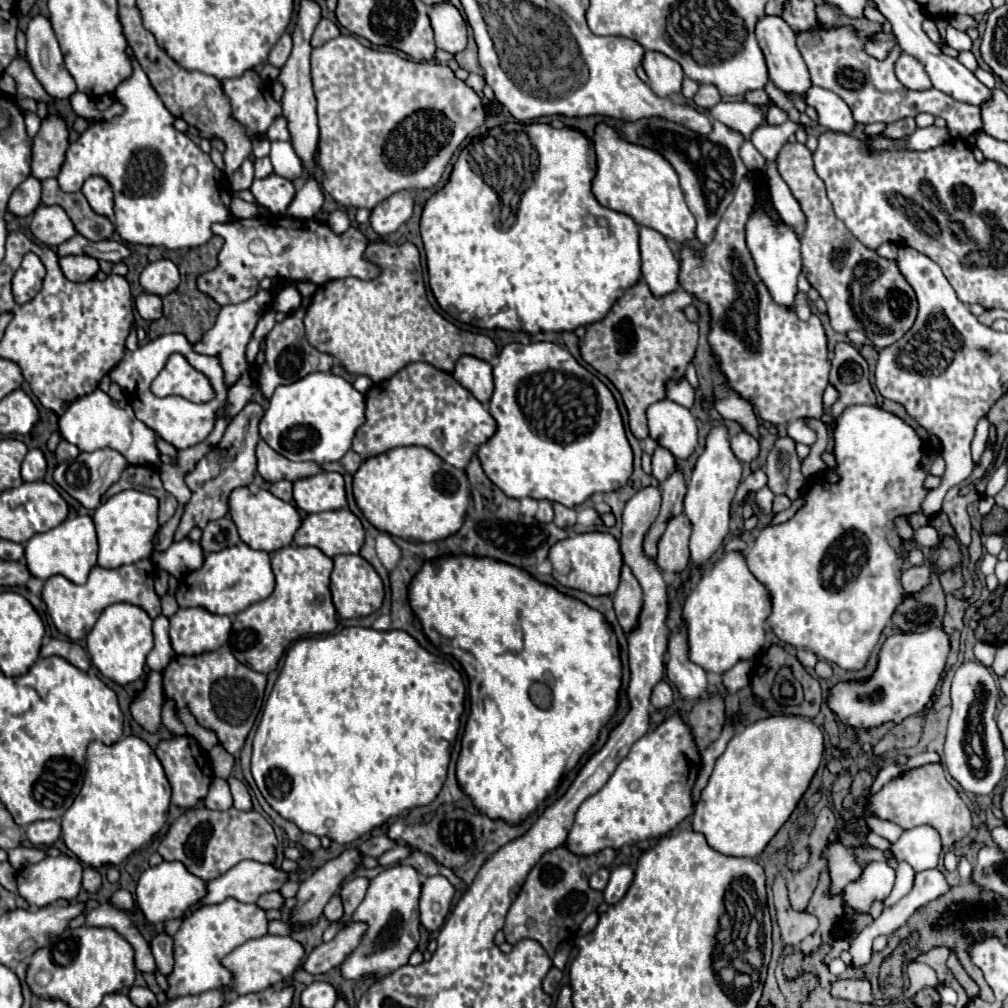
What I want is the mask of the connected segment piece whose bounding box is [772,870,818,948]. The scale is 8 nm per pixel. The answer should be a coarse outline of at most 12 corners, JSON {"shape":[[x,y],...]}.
{"shape":[[786,874],[774,882],[774,906],[786,946],[798,946],[818,928],[808,912],[788,902]]}

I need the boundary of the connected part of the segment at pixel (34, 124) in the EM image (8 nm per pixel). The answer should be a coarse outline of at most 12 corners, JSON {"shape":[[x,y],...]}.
{"shape":[[37,113],[24,116],[26,130],[34,137],[40,129],[41,119]]}

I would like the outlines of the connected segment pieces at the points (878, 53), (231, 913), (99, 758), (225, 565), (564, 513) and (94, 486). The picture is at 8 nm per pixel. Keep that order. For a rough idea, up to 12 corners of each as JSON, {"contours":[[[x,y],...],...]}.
{"contours":[[[891,24],[866,40],[864,52],[884,60],[894,46]],[[238,900],[202,906],[174,940],[168,998],[230,984],[220,960],[268,934]],[[142,738],[92,742],[62,840],[120,864],[166,824],[170,792]],[[240,542],[184,576],[180,608],[234,616],[274,588],[270,556]],[[554,502],[554,524],[570,528],[576,524],[576,510]],[[110,448],[80,452],[54,482],[94,510],[126,458]]]}

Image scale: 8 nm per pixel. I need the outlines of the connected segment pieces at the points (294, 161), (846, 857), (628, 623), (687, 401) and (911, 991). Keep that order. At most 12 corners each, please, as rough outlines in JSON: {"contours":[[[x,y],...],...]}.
{"contours":[[[272,142],[270,160],[278,176],[296,180],[302,162],[290,142]],[[830,842],[832,892],[860,880],[862,866],[840,842]],[[626,564],[612,602],[622,630],[636,628],[642,588]],[[688,380],[670,382],[668,398],[684,408],[692,408],[694,390]],[[908,964],[908,988],[904,996],[940,982],[928,964]]]}

